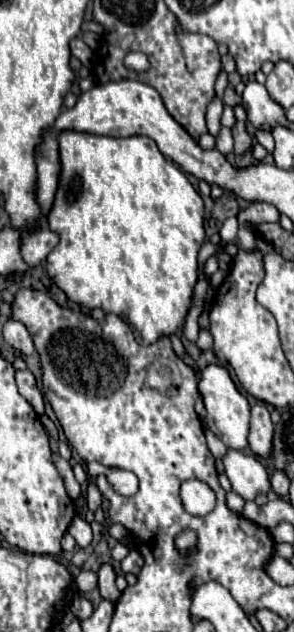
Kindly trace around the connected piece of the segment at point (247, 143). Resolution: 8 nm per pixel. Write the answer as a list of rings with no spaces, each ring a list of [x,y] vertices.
[[[241,105],[235,107],[235,117],[237,117],[237,123],[233,127],[233,139],[235,139],[235,155],[243,155],[245,151],[249,151],[253,147],[253,139],[247,135],[245,131],[245,111],[241,109]]]

